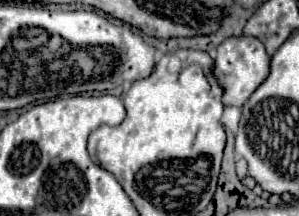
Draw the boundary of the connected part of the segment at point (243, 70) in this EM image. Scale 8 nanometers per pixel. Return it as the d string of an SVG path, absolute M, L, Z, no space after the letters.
M256 37L226 39L218 47L218 55L216 55L214 63L216 63L214 75L224 89L224 95L222 95L224 107L240 107L240 109L242 109L244 101L248 101L248 97L260 87L264 77L268 77L268 69L270 69L270 57L268 57L264 45Z

